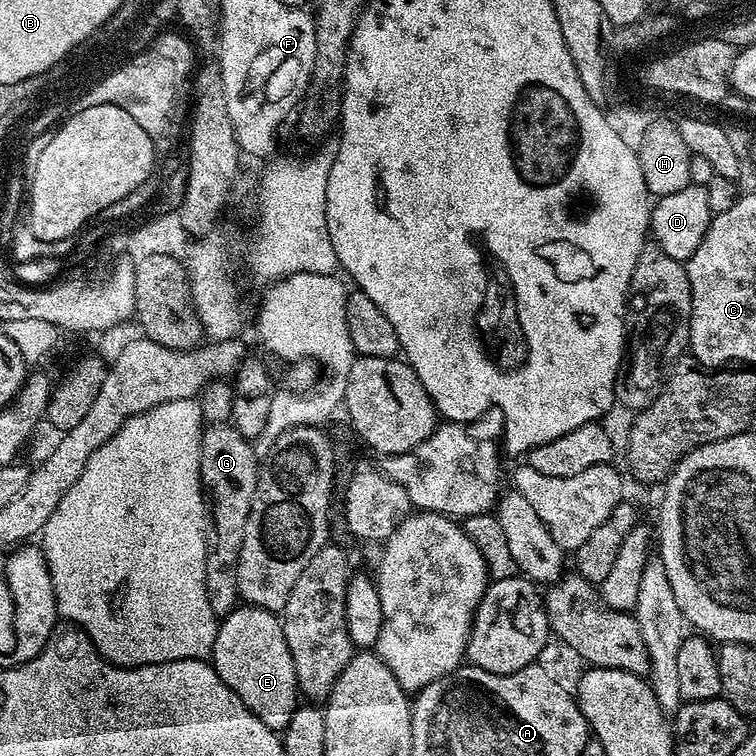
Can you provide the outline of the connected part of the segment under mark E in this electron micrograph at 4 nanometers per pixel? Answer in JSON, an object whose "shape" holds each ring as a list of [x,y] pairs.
{"shape":[[[237,606],[232,609],[229,616],[219,621],[210,663],[213,670],[222,678],[234,694],[255,716],[266,726],[283,730],[288,727],[290,718],[298,706],[298,689],[296,687],[296,675],[294,674],[294,662],[290,658],[290,646],[286,646],[286,634],[281,617],[270,610],[262,610],[251,606]]]}

